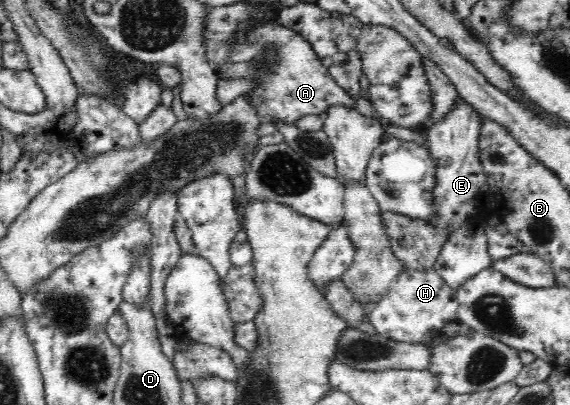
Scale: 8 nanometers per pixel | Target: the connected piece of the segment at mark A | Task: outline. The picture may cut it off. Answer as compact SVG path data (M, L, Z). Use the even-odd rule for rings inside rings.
M274 18L263 21L261 24L258 23L250 31L246 31L246 39L232 45L228 61L217 73L219 77L226 79L250 77L250 80L258 82L258 85L253 87L247 96L262 122L270 121L275 125L278 121L282 121L296 125L300 118L307 115L324 115L334 105L342 104L344 107L356 109L356 99L350 97L336 83L328 68L321 62L321 59L318 59L310 42L297 31L278 24Z

